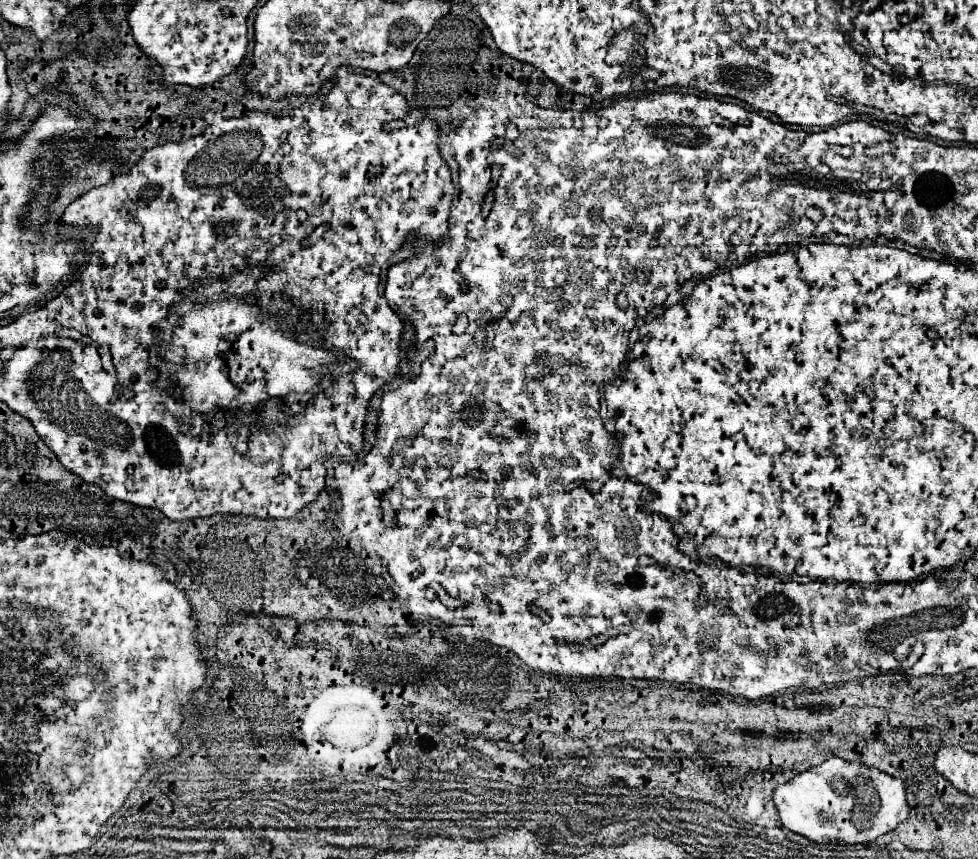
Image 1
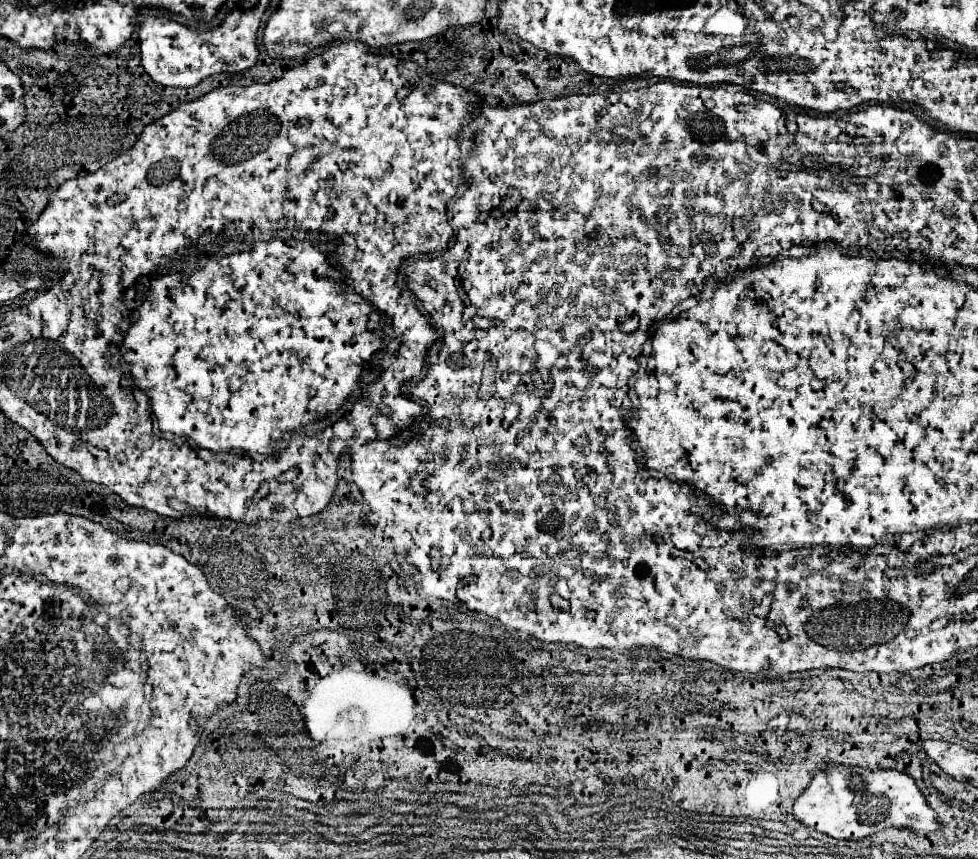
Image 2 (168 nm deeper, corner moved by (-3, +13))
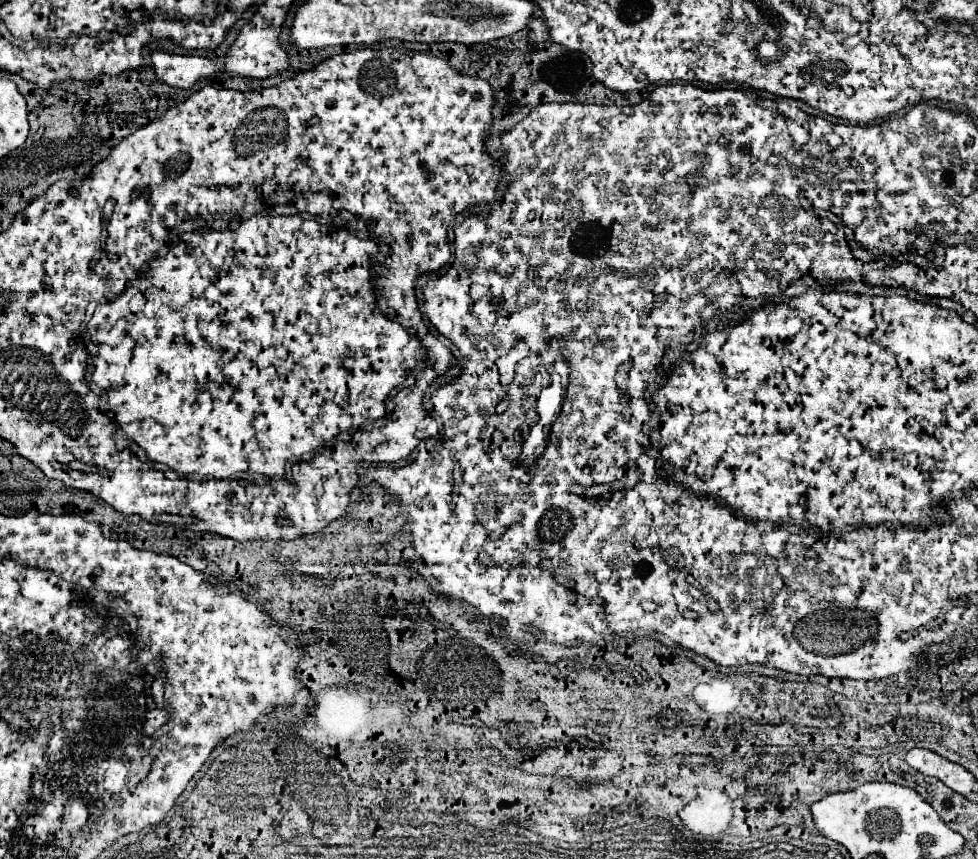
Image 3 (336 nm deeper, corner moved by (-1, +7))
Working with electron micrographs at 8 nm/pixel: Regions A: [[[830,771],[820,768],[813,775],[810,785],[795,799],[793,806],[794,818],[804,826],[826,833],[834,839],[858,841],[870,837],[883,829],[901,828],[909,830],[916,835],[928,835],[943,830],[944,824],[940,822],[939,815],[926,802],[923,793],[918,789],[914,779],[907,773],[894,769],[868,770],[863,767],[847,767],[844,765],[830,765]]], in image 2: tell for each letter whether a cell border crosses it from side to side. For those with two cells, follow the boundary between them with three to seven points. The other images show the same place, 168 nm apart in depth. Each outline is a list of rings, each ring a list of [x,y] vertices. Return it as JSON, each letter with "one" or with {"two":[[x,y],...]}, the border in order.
{"A":"one"}

